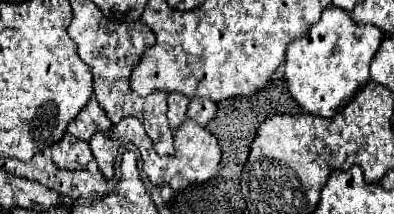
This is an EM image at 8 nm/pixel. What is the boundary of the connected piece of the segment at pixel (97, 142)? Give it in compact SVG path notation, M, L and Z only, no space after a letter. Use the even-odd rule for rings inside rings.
M99 132L97 136L93 136L89 140L89 146L91 146L91 152L93 152L99 170L105 172L105 132Z

